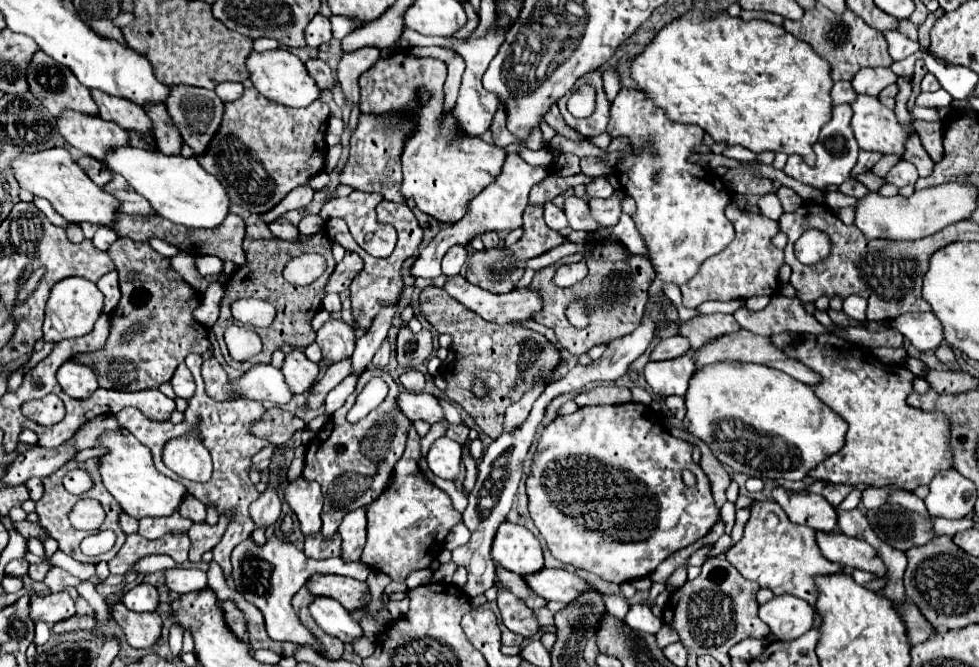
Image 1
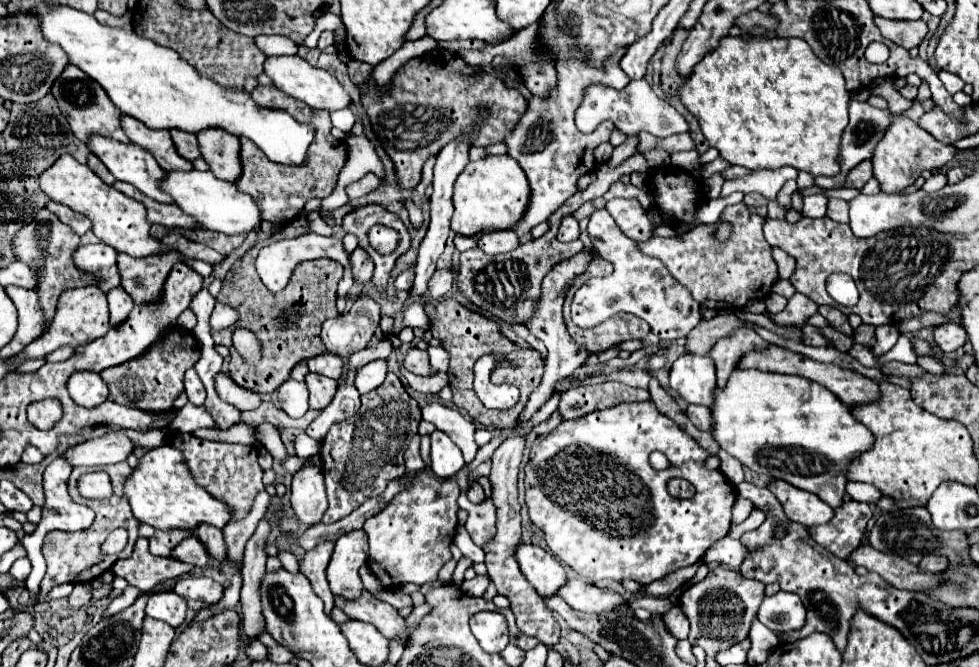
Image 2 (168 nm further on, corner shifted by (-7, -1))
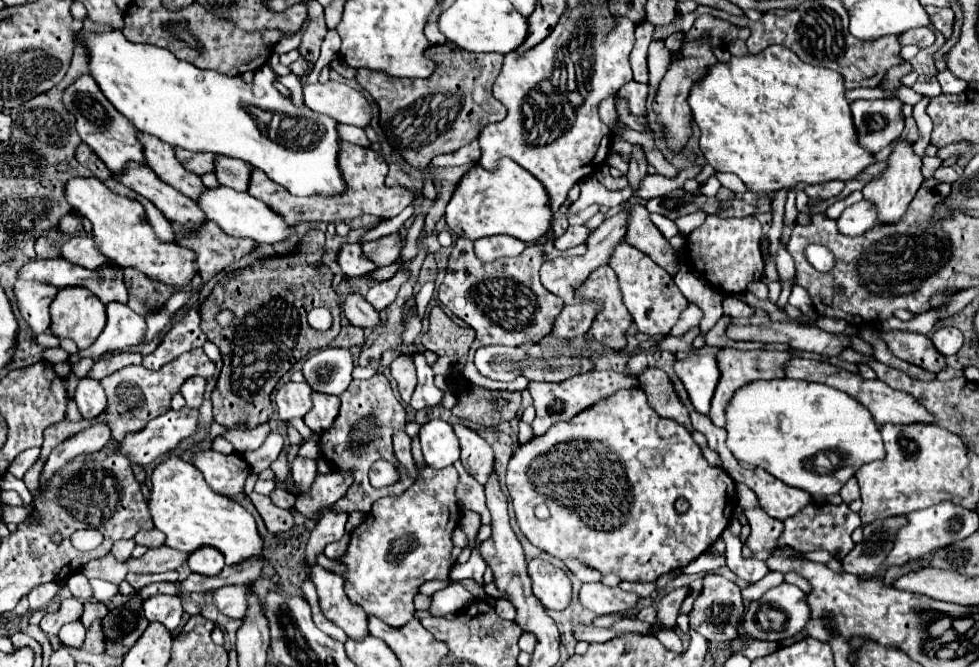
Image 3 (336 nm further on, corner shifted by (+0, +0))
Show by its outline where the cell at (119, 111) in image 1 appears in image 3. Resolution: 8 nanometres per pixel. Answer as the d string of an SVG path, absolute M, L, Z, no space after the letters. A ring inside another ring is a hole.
M145 133L139 135L139 141L143 143L149 167L159 175L159 179L165 181L167 185L175 187L185 197L197 201L197 195L201 195L205 185L203 185L201 177L193 175L177 161L173 147L169 147L169 143L161 143L161 139L157 139L153 135L145 135Z

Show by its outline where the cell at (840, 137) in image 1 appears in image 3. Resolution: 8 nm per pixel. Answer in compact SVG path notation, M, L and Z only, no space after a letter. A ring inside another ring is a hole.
M899 99L851 103L859 141L869 153L879 153L885 145L889 145L901 135L905 127L905 117L901 109L903 103Z

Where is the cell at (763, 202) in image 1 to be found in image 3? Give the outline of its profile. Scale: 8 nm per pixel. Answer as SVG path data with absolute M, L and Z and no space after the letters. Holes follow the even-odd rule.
M629 81L619 89L619 95L629 101L629 109L633 115L645 115L645 99L647 99L647 85Z

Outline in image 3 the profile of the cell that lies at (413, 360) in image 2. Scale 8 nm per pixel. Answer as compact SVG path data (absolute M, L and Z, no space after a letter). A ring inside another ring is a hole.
M397 357L391 365L391 375L393 379L397 381L397 391L403 399L403 403L409 403L411 401L411 395L415 391L415 385L417 385L417 375L415 375L415 365L409 357Z

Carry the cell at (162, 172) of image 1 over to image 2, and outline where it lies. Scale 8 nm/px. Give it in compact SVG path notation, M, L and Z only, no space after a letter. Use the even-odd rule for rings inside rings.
M198 170L164 172L164 180L160 180L160 190L168 192L174 204L182 212L192 216L196 224L204 230L214 230L222 234L240 234L240 232L250 232L262 222L260 208L252 202L252 196L238 192L232 182L216 178L210 170L206 172L198 172Z

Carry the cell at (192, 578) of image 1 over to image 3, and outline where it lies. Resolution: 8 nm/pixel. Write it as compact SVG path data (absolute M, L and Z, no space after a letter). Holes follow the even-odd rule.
M231 585L231 587L219 587L211 593L211 601L219 607L221 613L225 613L227 617L233 619L243 619L245 611L247 611L247 593L249 587L247 585Z

